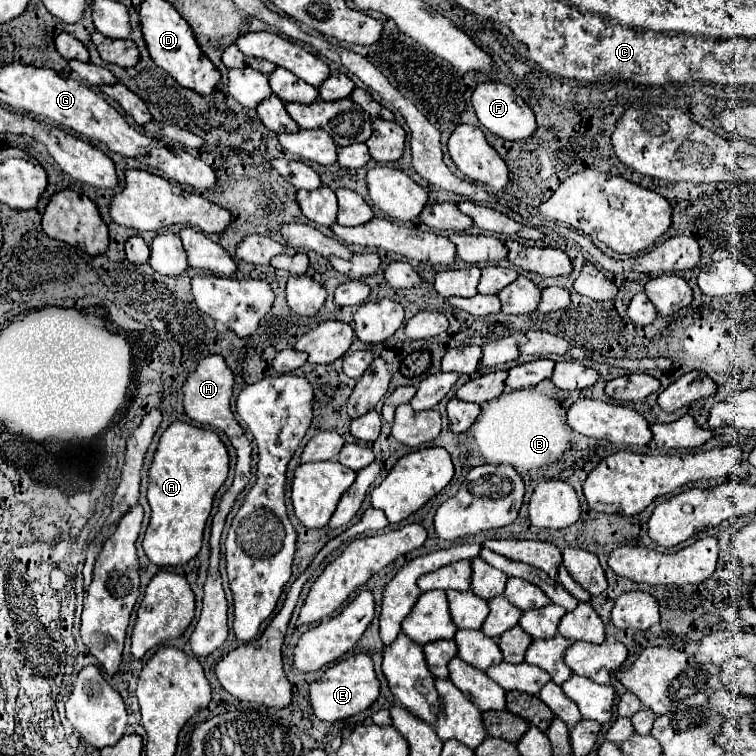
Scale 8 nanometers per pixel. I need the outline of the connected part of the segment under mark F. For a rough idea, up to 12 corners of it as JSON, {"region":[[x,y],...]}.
{"region":[[506,84],[476,86],[472,106],[504,140],[536,132],[530,106]]}

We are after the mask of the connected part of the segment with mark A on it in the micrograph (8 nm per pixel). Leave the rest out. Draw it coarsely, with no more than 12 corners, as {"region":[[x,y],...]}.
{"region":[[172,422],[148,480],[152,564],[200,552],[230,458],[216,432]]}

